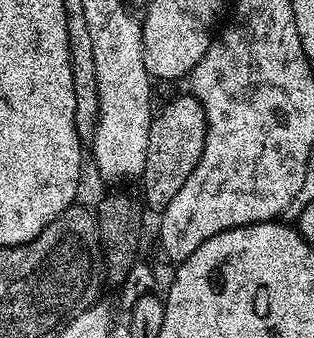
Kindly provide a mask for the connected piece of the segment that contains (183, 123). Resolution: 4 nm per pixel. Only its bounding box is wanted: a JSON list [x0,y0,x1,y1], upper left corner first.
[139,94,207,210]

